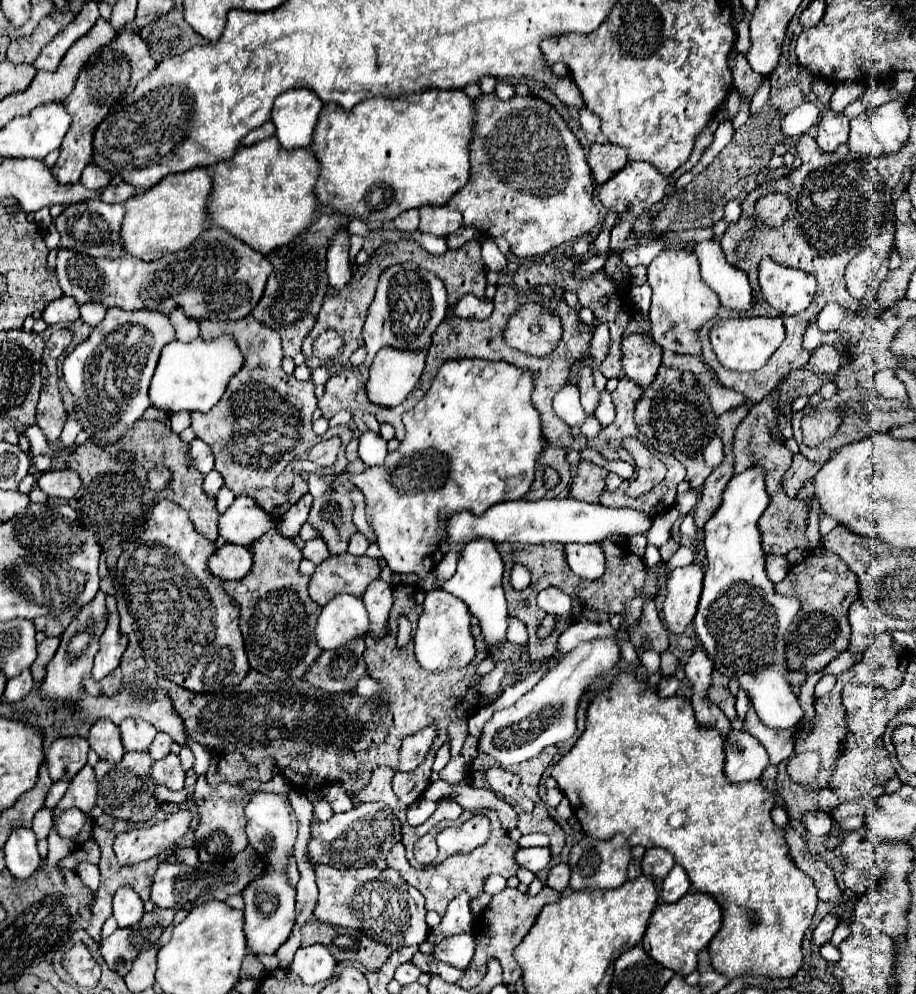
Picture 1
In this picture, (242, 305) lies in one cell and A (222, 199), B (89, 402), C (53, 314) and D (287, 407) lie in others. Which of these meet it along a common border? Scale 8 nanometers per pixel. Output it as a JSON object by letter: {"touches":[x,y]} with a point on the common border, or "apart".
{"A":{"touches":[239,239]},"B":{"touches":[140,309]},"C":{"touches":[72,297]},"D":{"touches":[224,320]}}

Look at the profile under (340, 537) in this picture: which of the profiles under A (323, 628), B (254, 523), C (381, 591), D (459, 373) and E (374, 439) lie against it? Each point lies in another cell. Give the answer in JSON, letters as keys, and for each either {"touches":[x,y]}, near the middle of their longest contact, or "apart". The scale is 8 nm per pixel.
{"A":"apart","B":"apart","C":"apart","D":{"touches":[334,487]},"E":"apart"}

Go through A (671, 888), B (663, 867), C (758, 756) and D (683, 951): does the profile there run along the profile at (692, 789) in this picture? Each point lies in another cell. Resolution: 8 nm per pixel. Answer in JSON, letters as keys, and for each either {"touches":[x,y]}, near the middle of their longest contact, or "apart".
{"A":{"touches":[686,874]},"B":{"touches":[665,849]},"C":{"touches":[726,773]},"D":{"touches":[719,907]}}

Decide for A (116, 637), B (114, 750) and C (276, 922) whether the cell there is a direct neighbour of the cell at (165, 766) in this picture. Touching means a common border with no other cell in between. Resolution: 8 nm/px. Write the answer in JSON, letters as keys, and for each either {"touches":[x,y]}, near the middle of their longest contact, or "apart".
{"A":"apart","B":"apart","C":"apart"}

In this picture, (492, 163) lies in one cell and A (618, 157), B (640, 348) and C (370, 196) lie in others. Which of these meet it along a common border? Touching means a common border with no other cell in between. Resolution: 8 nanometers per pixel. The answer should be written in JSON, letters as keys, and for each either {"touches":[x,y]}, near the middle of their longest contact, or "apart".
{"A":{"touches":[589,168]},"B":"apart","C":{"touches":[470,164]}}

